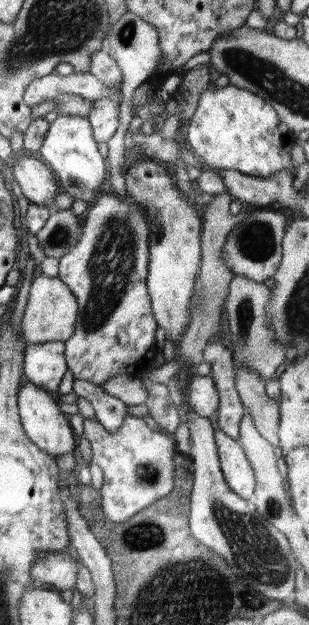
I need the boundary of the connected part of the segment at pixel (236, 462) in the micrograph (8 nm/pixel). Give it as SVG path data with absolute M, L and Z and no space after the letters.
M221 430L214 431L214 439L217 442L217 455L227 485L239 497L250 498L256 485L255 472L241 444Z

